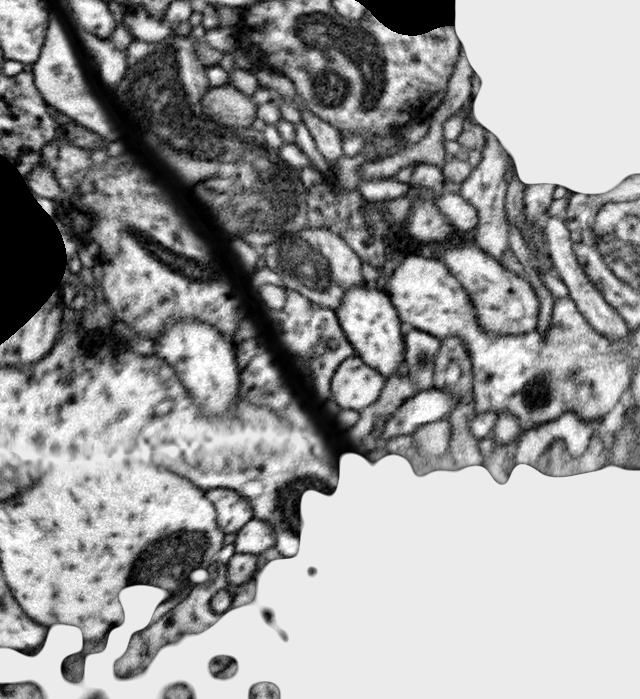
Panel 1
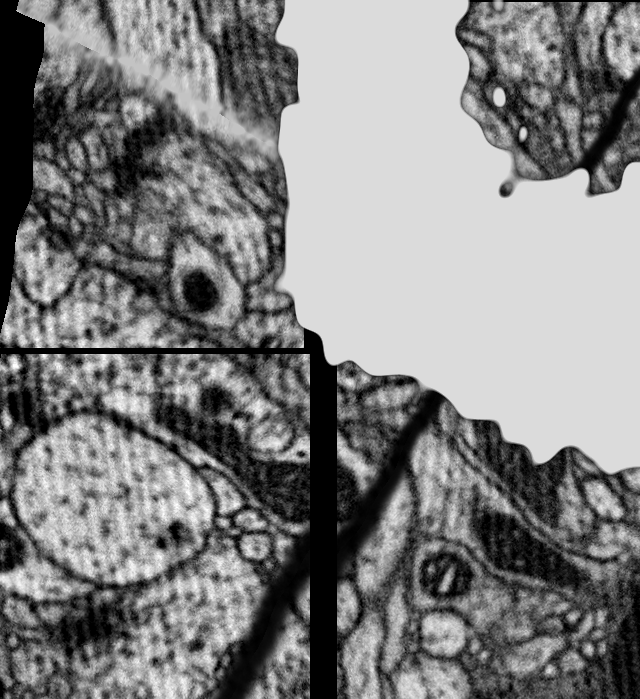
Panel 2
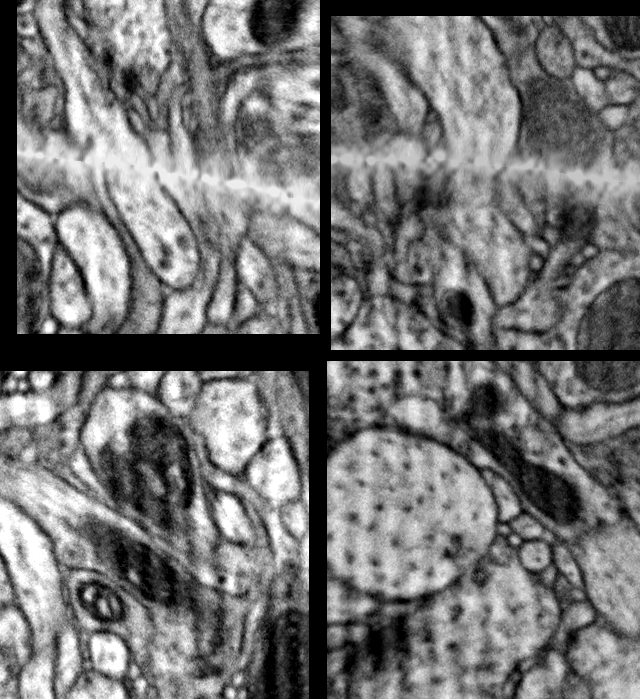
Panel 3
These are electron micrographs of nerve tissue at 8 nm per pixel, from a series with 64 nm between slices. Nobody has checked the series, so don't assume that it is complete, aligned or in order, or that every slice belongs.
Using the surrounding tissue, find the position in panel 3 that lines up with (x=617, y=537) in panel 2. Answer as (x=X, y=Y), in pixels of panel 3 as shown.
(x=250, y=568)

